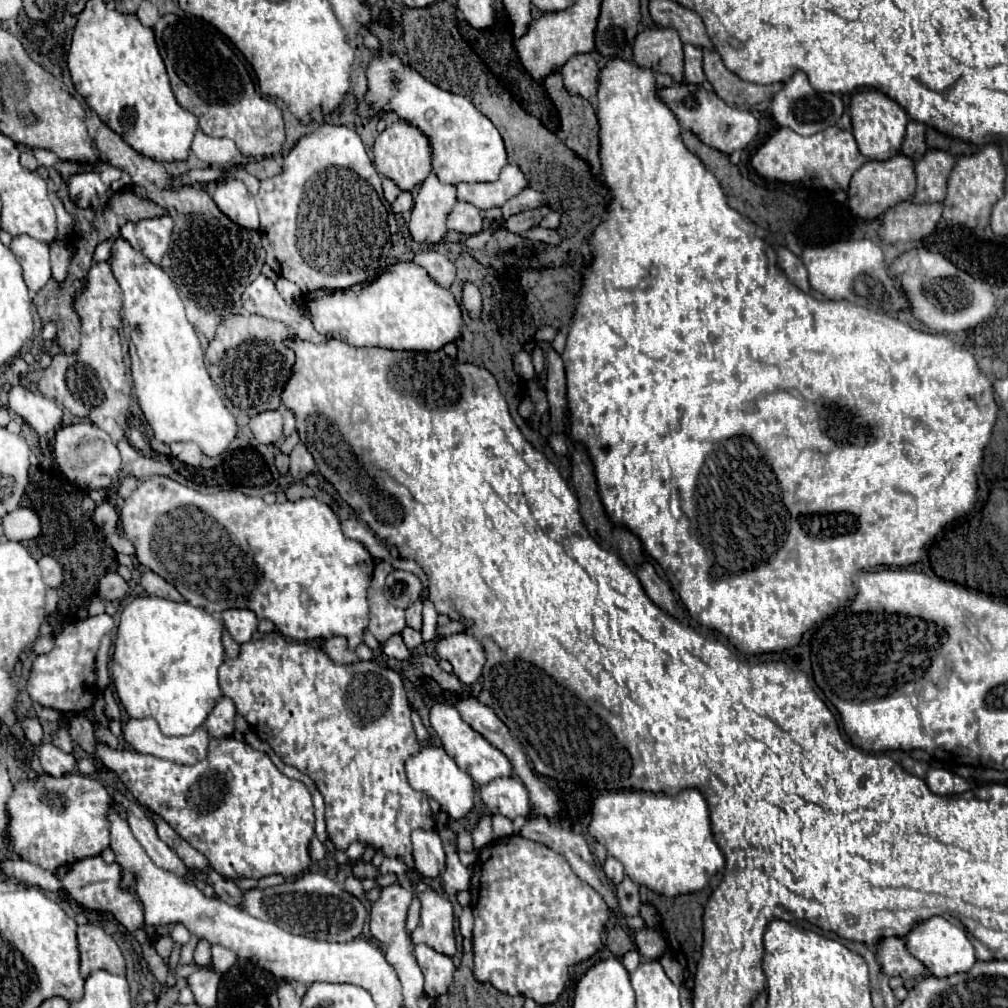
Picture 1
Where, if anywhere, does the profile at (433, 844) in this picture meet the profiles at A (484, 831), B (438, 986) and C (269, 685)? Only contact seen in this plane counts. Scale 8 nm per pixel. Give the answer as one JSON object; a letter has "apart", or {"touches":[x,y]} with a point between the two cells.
{"A":"apart","B":"apart","C":{"touches":[411,841]}}

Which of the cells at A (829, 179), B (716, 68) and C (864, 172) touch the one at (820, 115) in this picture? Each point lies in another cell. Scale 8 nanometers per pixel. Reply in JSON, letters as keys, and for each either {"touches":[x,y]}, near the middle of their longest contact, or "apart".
{"A":{"touches":[799,133]},"B":{"touches":[776,93]},"C":"apart"}

